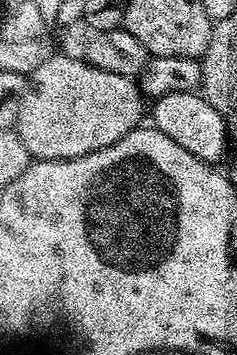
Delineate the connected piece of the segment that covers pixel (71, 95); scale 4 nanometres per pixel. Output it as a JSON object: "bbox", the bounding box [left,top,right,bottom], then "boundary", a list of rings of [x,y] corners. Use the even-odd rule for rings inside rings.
{"bbox":[16,54,143,161],"boundary":[[[55,54],[29,77],[28,87],[18,111],[16,131],[35,161],[71,160],[104,146],[112,146],[112,142],[120,142],[124,134],[139,127],[143,123],[142,103],[142,92],[131,77],[109,73],[108,70],[89,65],[88,62]]]}

